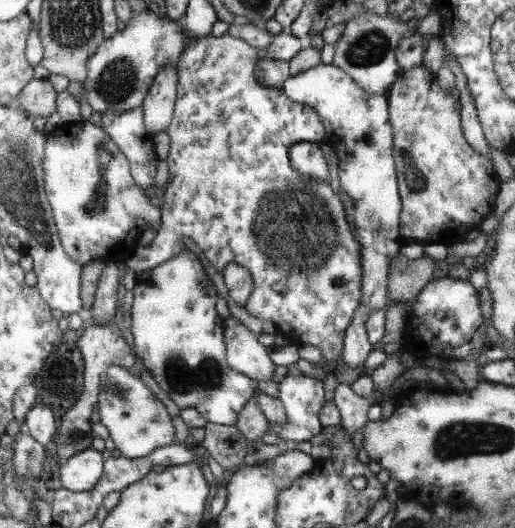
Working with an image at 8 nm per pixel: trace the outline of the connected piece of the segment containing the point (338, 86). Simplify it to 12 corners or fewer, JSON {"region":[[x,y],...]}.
{"region":[[334,63],[283,83],[312,106],[340,161],[363,246],[363,297],[343,367],[372,352],[404,245],[386,94]]}

